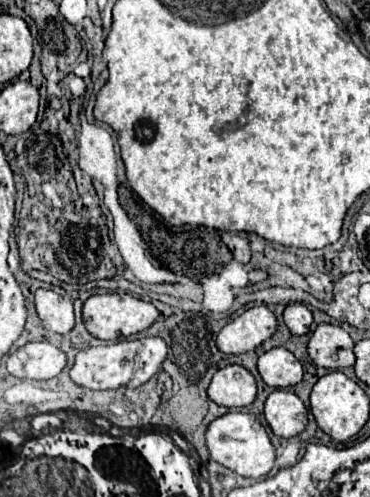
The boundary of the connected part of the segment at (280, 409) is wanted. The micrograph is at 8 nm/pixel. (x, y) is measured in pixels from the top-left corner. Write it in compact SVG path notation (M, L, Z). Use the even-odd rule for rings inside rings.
M274 390L264 408L264 416L272 428L272 432L280 438L292 438L298 436L308 422L308 410L304 402L288 390Z

